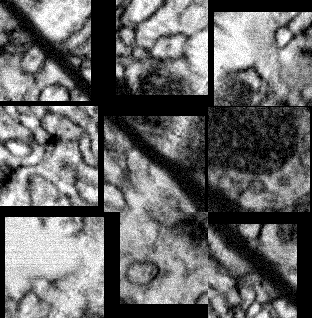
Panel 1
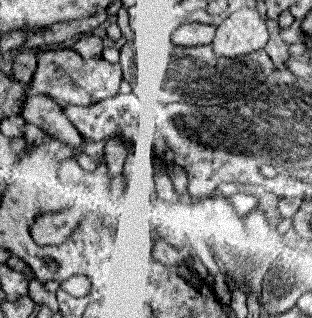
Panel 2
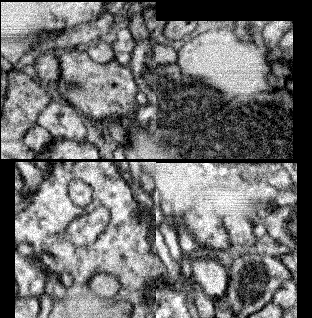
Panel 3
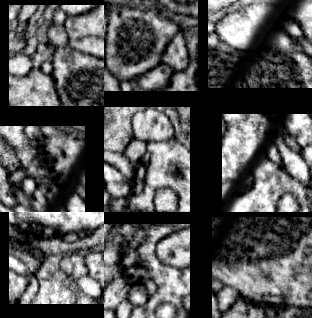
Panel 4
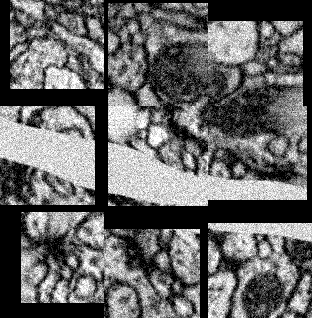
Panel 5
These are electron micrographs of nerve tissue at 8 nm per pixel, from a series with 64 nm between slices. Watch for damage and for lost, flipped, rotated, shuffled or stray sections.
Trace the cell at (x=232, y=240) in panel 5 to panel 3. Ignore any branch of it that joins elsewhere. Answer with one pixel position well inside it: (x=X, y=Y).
(x=239, y=228)

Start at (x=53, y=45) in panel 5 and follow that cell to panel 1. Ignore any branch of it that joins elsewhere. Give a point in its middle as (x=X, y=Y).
(x=16, y=83)

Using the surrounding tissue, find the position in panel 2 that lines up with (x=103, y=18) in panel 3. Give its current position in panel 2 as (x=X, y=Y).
(x=91, y=13)

